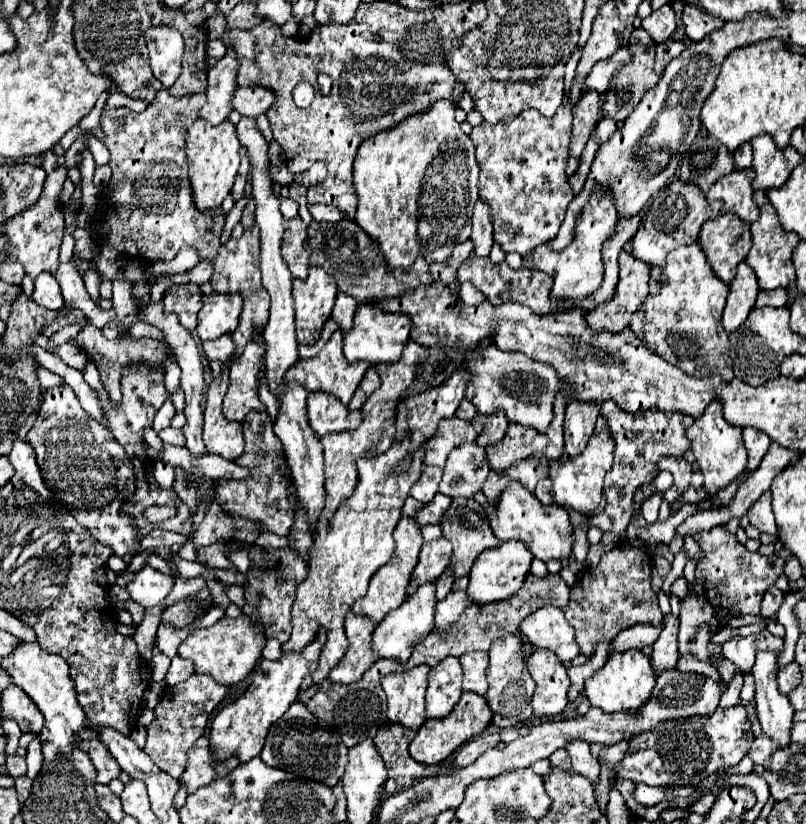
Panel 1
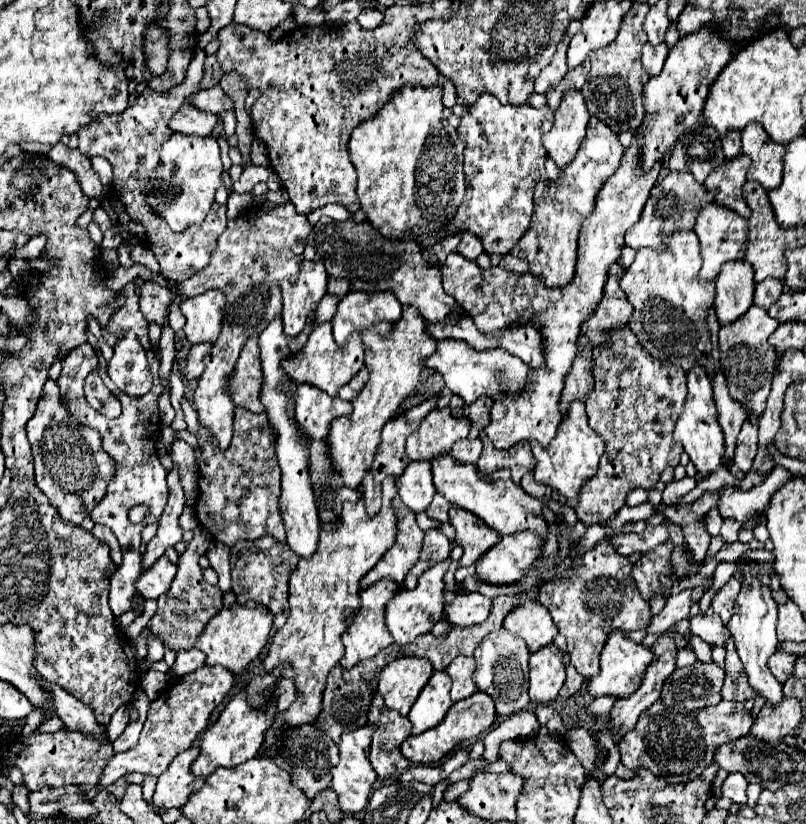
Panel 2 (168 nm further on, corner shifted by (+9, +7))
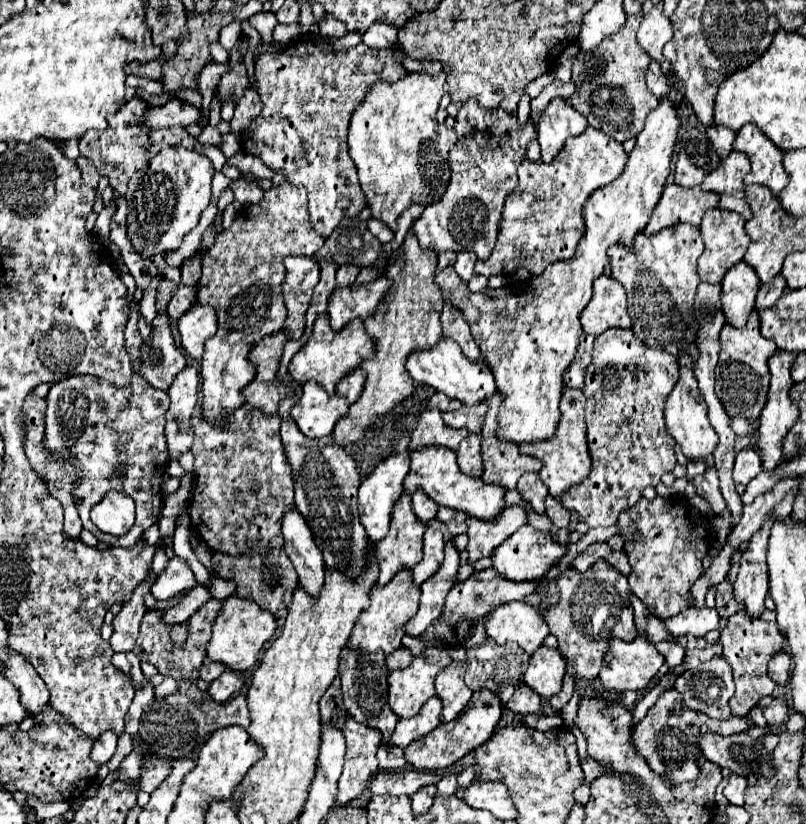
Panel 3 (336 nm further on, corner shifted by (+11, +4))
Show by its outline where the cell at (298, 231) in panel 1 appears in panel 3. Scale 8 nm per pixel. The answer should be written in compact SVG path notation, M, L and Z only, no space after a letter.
M288 181L280 183L278 187L272 187L264 193L262 201L256 205L242 207L236 221L230 229L224 229L216 243L208 249L208 255L202 259L202 277L198 283L198 303L210 303L216 309L218 315L218 333L208 339L206 351L202 357L202 415L208 423L228 427L228 421L224 415L230 415L234 409L238 409L244 401L240 391L254 379L256 369L252 363L248 363L248 351L252 349L252 343L258 343L264 339L264 335L272 335L282 329L286 319L286 307L282 299L280 285L286 277L284 269L284 257L288 255L312 255L320 249L320 243L324 243L324 237L318 235L308 221L308 199L306 189L300 185L292 185Z

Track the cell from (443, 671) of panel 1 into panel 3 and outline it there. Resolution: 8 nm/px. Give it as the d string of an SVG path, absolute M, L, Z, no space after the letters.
M434 695L432 699L428 699L422 705L418 715L398 721L398 725L390 737L390 745L398 745L404 749L412 741L428 735L434 727L440 725L440 713L442 713L442 701L438 699L438 695Z

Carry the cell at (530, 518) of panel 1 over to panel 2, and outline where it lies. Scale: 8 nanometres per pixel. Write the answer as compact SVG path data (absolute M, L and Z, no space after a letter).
M448 452L444 456L436 456L434 460L430 460L430 464L436 492L440 492L454 506L474 512L478 518L482 518L490 528L494 528L500 534L512 534L516 530L532 530L546 536L548 524L542 518L540 500L528 496L518 484L514 484L508 468L484 476L472 464L458 464L454 458L450 458Z

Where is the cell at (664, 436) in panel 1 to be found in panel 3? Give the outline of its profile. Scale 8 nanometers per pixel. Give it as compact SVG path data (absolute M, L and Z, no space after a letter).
M608 329L594 341L592 363L586 371L586 427L588 427L588 447L592 455L590 475L576 487L572 487L560 503L568 511L576 511L580 521L590 529L600 525L616 525L618 515L632 507L640 497L644 487L656 487L660 477L666 471L672 471L676 465L674 439L666 433L664 427L664 405L668 393L678 381L678 361L674 355L644 347L640 339L632 335L630 329Z

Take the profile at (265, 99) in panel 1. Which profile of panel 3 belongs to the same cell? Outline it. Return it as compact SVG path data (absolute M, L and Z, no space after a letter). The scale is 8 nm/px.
M172 99L162 107L152 107L152 111L148 113L148 127L150 129L162 129L172 125L188 127L190 123L196 123L200 115L202 115L202 109L190 105L188 101Z

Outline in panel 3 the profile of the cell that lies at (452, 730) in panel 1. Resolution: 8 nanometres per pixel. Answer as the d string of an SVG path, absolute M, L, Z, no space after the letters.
M476 691L470 699L470 703L462 709L462 713L448 721L448 723L440 723L432 733L428 733L426 737L410 743L404 749L404 757L406 761L416 767L416 769L444 769L448 765L452 765L454 761L462 759L468 751L484 745L490 735L494 733L498 721L502 715L502 703L500 699L496 699L496 695L492 695L492 691Z

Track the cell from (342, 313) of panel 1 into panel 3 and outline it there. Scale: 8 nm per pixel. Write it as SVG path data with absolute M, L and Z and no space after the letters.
M338 267L336 271L336 287L348 287L354 283L360 267Z

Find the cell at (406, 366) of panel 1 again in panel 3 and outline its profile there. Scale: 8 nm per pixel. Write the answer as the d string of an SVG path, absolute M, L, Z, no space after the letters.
M408 233L402 245L400 259L386 267L386 277L392 279L392 287L388 289L384 301L380 303L374 317L364 321L366 333L374 339L376 351L372 359L364 359L360 367L368 373L366 385L356 403L350 405L350 411L340 423L334 427L336 445L356 445L364 439L370 425L374 425L386 411L392 411L400 401L404 401L414 391L414 381L406 371L406 359L410 353L420 349L432 349L442 339L440 311L442 311L442 295L434 283L436 277L436 253L422 249L418 239Z

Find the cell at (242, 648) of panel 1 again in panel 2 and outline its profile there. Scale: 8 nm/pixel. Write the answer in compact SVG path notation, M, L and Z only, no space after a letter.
M232 604L222 608L206 626L202 636L196 642L196 648L206 654L206 666L224 666L226 670L240 674L266 646L272 628L272 616L262 608L262 604Z

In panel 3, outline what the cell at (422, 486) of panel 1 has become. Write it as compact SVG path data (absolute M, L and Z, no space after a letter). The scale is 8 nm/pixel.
M414 491L412 493L412 509L414 509L414 513L416 513L416 517L420 519L420 521L430 521L430 519L434 519L434 515L436 515L436 503L432 503L432 499L428 499L428 495L424 495L424 491Z

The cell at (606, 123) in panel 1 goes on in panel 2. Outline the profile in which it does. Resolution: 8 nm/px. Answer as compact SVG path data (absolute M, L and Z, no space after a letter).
M592 116L576 158L566 168L562 168L556 180L538 180L530 228L516 242L512 254L528 260L532 274L542 276L548 288L562 288L574 278L580 224L594 210L598 190L618 170L622 156L624 146L618 142L618 136L606 124L602 124L602 120Z

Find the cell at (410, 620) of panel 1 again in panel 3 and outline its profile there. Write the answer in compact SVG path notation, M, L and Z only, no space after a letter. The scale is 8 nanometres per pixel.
M452 541L446 543L444 549L446 557L444 563L440 565L440 569L436 571L436 575L432 575L430 579L426 579L420 589L420 609L418 613L404 625L404 633L406 635L422 635L434 621L440 619L442 615L442 607L444 607L444 599L448 595L448 591L454 585L456 579L456 571L458 571L458 551L452 545Z

